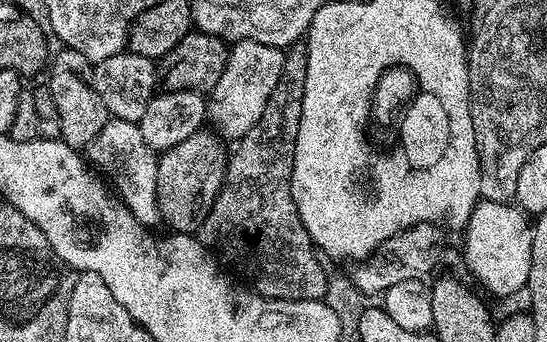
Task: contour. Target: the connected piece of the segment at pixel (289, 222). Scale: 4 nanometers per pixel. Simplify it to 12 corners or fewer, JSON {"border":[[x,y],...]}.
{"border":[[308,50],[284,52],[198,233],[267,300],[324,300],[292,201]]}

